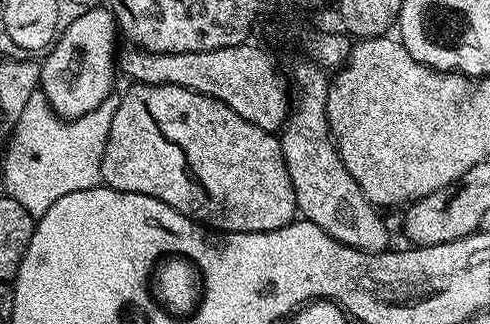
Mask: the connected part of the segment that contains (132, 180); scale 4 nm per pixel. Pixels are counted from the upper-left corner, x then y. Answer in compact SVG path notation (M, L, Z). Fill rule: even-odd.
M131 83L129 87L126 93L121 93L116 114L112 114L112 130L108 130L108 142L104 146L102 184L105 187L132 194L148 194L172 206L172 210L184 214L189 220L197 220L199 224L219 232L271 232L280 230L295 219L298 212L296 194L292 190L292 178L288 178L288 166L284 162L281 139L275 133L260 130L260 126L240 118L240 114L224 106L224 102L220 102L215 96L205 96L184 86Z

